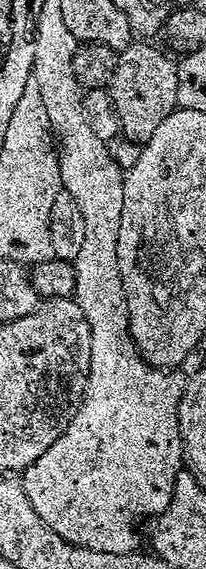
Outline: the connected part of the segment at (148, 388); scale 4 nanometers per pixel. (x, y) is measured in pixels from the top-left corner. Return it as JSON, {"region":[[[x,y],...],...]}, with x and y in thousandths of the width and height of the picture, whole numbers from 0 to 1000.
{"region":[[[160,37],[160,118],[150,120],[150,142],[165,156],[199,167],[199,181],[218,181],[218,202],[238,202],[238,216],[248,218],[248,239],[277,250],[277,267],[286,272],[286,323],[301,337],[330,339],[354,350],[354,357],[374,357],[374,371],[393,378],[393,392],[403,394],[403,411],[393,413],[393,438],[374,441],[359,455],[364,469],[364,520],[354,527],[374,533],[374,540],[393,540],[393,547],[432,571],[432,659],[422,661],[422,678],[403,689],[403,705],[383,710],[383,721],[345,733],[345,742],[325,745],[325,756],[291,764],[277,779],[257,779],[257,786],[238,786],[238,793],[218,793],[218,800],[199,800],[199,807],[180,807],[165,817],[107,833],[102,851],[117,865],[131,866],[136,879],[150,880],[150,889],[170,893],[180,905],[204,912],[214,921],[262,933],[277,942],[320,947],[340,956],[369,958],[379,951],[447,951],[466,961],[490,961],[505,972],[626,972],[660,963],[655,960],[655,921],[689,909],[748,912],[777,902],[811,896],[811,888],[830,882],[830,868],[850,865],[850,849],[859,833],[850,833],[850,803],[859,810],[859,789],[840,777],[859,768],[869,724],[869,699],[879,696],[874,678],[850,678],[850,670],[825,661],[825,654],[728,645],[665,619],[660,610],[636,601],[636,585],[617,575],[617,541],[607,540],[607,518],[587,504],[587,490],[568,476],[568,399],[587,385],[587,357],[597,355],[597,315],[607,309],[602,299],[578,299],[568,285],[539,278],[539,269],[519,264],[524,257],[490,244],[471,244],[471,237],[442,223],[437,211],[403,190],[403,170],[374,139],[354,139],[354,97],[374,84],[374,76],[354,69],[354,62],[335,62],[335,54],[316,54],[316,40],[286,37]]]}

